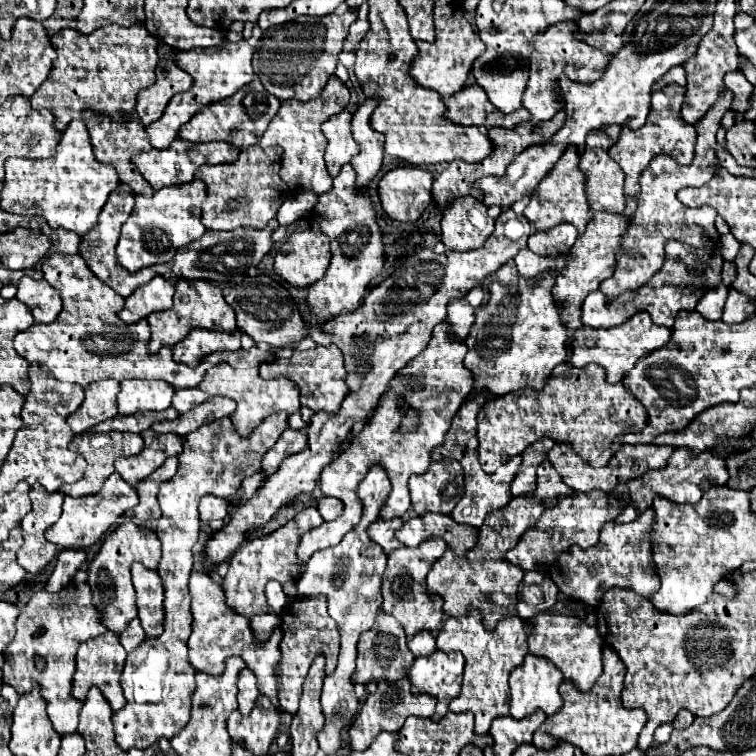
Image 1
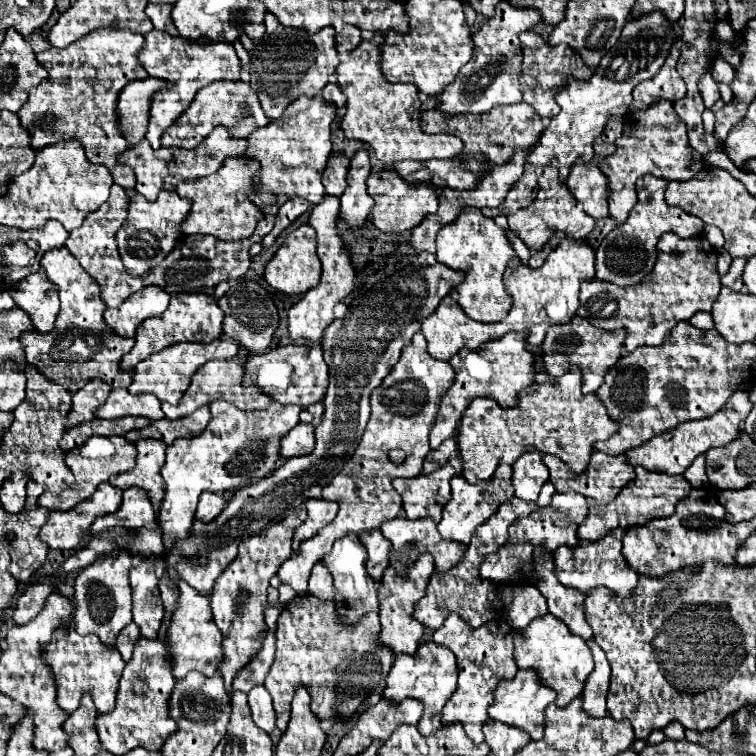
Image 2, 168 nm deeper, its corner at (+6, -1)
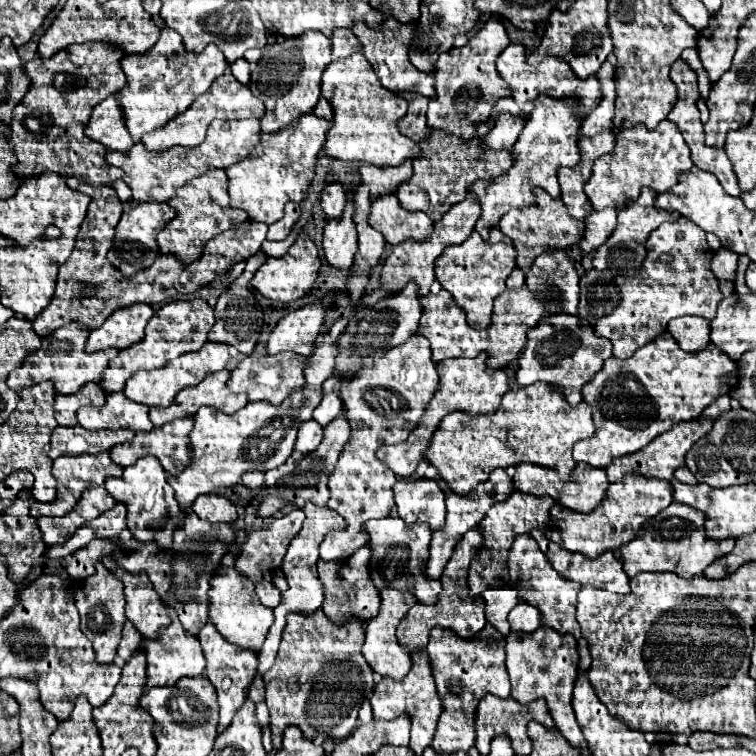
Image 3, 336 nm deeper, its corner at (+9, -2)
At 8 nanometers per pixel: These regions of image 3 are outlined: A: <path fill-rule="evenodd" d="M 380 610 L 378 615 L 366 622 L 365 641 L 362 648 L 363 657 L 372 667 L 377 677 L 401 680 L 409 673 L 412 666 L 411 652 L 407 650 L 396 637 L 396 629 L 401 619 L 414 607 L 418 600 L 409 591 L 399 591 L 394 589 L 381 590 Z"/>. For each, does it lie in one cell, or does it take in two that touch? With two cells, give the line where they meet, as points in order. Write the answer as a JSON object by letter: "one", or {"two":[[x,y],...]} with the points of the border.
{"A":"one"}

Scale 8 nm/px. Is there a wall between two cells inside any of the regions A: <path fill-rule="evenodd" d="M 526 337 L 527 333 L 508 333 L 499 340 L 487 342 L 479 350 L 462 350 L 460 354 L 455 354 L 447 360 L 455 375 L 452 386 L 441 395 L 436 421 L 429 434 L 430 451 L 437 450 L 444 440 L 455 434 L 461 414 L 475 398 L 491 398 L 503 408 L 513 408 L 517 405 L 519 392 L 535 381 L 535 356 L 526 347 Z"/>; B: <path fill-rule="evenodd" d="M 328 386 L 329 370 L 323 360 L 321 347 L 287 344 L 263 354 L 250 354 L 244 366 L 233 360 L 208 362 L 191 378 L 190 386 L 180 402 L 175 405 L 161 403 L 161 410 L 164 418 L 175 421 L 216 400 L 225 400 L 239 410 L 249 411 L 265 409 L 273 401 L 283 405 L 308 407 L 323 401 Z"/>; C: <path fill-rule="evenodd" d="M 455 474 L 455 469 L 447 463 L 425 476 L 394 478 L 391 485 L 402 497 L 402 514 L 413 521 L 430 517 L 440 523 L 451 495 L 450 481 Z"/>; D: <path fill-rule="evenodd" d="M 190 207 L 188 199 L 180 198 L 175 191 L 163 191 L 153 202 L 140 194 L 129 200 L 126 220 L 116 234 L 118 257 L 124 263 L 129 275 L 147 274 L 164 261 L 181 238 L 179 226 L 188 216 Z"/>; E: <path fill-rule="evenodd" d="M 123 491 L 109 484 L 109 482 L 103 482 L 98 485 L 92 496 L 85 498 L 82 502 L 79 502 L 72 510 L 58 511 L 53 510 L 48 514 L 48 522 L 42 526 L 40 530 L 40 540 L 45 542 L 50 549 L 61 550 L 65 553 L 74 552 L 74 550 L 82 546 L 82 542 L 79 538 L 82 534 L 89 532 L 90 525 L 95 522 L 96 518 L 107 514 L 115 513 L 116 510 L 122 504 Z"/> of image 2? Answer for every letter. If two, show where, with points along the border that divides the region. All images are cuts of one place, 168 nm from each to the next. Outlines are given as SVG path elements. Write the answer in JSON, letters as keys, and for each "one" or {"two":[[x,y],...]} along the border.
{"A":"one","B":{"two":[[243,366],[241,382],[247,386],[255,385],[272,401]]},"C":"one","D":"one","E":"one"}

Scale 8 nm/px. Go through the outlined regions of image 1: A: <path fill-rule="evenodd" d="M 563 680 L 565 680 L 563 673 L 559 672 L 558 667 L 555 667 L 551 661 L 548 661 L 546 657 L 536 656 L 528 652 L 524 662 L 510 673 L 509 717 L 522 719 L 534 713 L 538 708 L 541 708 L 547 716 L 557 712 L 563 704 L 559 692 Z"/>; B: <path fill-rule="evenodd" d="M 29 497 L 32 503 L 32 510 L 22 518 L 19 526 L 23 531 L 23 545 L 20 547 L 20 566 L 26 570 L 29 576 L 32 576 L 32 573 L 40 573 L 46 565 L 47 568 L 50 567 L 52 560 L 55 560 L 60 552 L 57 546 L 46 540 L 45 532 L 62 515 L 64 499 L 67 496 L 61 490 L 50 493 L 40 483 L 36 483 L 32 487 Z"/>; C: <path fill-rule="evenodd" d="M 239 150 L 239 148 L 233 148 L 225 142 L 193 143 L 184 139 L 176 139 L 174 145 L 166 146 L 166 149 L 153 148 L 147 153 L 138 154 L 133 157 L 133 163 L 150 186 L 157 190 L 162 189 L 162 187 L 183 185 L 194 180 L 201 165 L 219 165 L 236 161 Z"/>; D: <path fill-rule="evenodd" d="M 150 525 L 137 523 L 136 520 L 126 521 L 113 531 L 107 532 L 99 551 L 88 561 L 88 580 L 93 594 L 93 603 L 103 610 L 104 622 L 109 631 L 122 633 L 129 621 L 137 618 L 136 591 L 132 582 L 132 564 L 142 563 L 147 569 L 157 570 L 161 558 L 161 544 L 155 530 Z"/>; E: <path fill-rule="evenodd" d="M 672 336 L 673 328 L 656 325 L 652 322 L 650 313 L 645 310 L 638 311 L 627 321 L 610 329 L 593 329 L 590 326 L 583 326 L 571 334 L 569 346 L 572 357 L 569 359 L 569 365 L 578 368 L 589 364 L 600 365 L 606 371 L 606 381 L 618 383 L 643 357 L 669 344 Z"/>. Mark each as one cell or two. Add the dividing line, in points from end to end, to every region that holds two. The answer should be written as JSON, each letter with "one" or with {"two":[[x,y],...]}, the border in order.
{"A":"one","B":"one","C":"one","D":"one","E":"one"}

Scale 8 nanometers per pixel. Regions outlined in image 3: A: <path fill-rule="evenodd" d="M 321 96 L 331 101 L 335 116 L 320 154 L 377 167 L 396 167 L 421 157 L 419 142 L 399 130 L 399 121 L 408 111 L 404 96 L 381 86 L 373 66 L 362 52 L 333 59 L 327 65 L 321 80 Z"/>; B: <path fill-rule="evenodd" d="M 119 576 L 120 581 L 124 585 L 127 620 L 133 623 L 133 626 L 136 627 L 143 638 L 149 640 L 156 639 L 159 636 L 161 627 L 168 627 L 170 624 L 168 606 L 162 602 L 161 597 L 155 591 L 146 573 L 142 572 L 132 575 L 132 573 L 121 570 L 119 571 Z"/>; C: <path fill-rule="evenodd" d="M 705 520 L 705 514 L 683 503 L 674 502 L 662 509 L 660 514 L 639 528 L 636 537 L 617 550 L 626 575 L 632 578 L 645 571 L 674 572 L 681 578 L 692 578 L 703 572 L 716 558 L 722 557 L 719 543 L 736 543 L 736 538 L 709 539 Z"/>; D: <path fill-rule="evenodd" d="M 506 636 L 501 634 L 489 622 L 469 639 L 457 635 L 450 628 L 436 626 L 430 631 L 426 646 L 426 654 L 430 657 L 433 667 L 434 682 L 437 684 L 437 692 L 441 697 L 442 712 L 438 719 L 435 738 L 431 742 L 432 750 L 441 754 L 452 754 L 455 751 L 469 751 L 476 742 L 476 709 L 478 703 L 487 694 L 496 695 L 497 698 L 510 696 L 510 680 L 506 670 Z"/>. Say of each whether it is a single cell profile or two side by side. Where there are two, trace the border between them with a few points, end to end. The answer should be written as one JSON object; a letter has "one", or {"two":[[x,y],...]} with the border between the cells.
{"A":"one","B":"one","C":"one","D":"one"}

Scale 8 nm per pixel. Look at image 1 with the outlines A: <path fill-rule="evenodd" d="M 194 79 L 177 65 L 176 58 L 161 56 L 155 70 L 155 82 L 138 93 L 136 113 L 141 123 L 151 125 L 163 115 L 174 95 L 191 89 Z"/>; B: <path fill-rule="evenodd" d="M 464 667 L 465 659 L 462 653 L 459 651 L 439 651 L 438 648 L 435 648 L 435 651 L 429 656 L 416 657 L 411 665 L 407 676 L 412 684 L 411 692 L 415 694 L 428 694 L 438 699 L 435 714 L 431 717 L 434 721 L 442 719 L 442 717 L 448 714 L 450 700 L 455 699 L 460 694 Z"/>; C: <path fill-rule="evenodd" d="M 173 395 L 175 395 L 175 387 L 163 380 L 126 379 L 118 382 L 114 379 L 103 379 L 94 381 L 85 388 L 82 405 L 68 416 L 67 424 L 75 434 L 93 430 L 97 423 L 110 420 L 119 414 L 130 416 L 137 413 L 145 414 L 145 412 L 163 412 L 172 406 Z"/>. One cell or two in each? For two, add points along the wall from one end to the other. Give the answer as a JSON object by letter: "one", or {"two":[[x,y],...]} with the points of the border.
{"A":"one","B":"one","C":{"two":[[121,382],[116,398],[118,414]]}}

